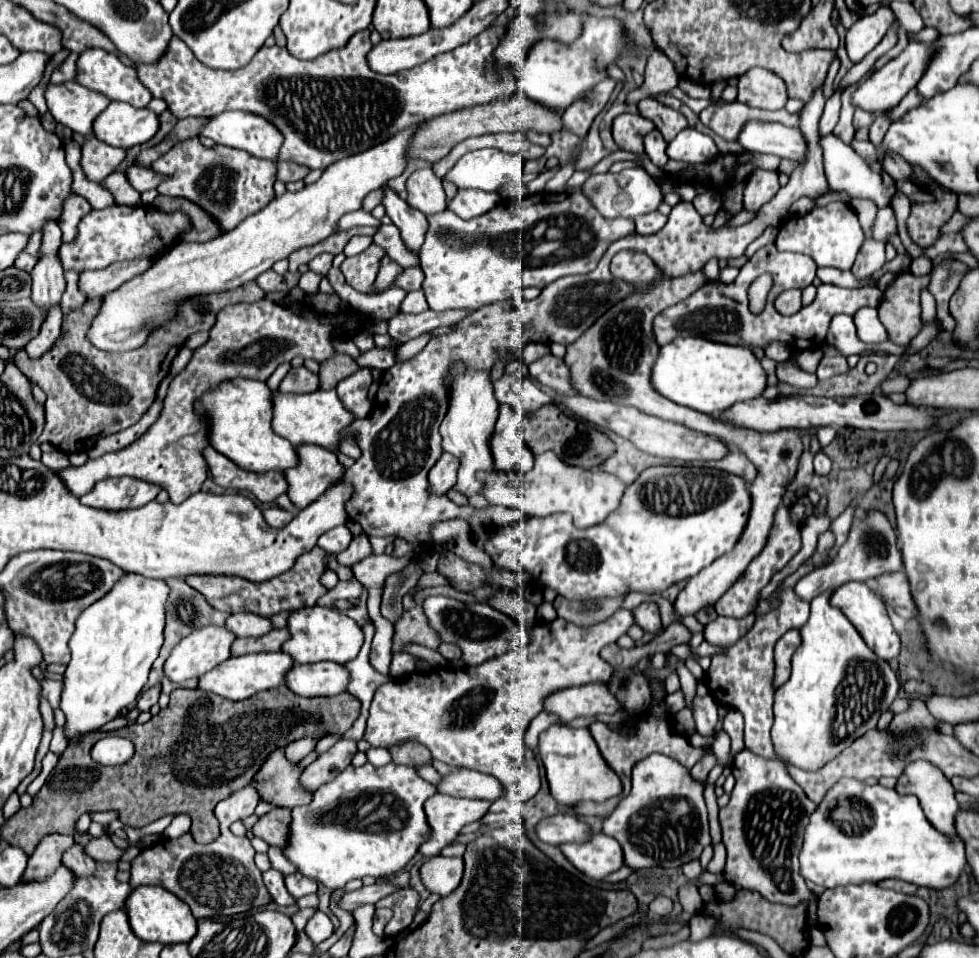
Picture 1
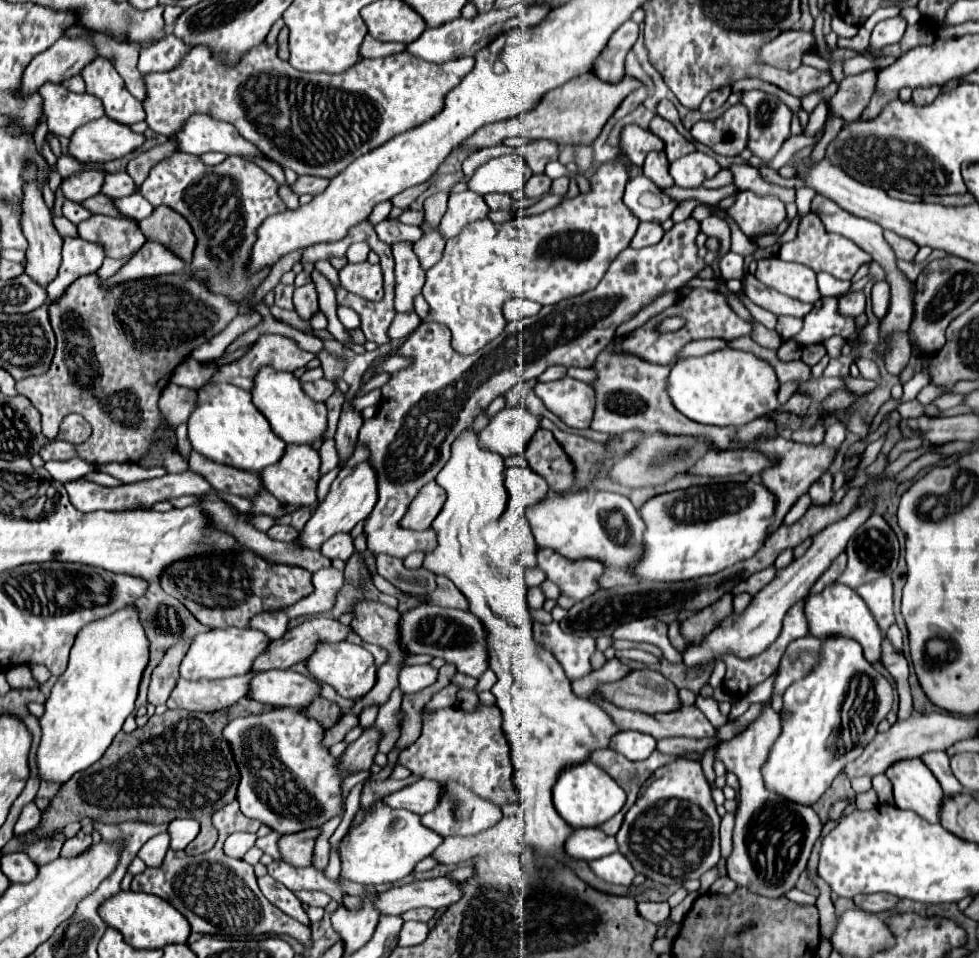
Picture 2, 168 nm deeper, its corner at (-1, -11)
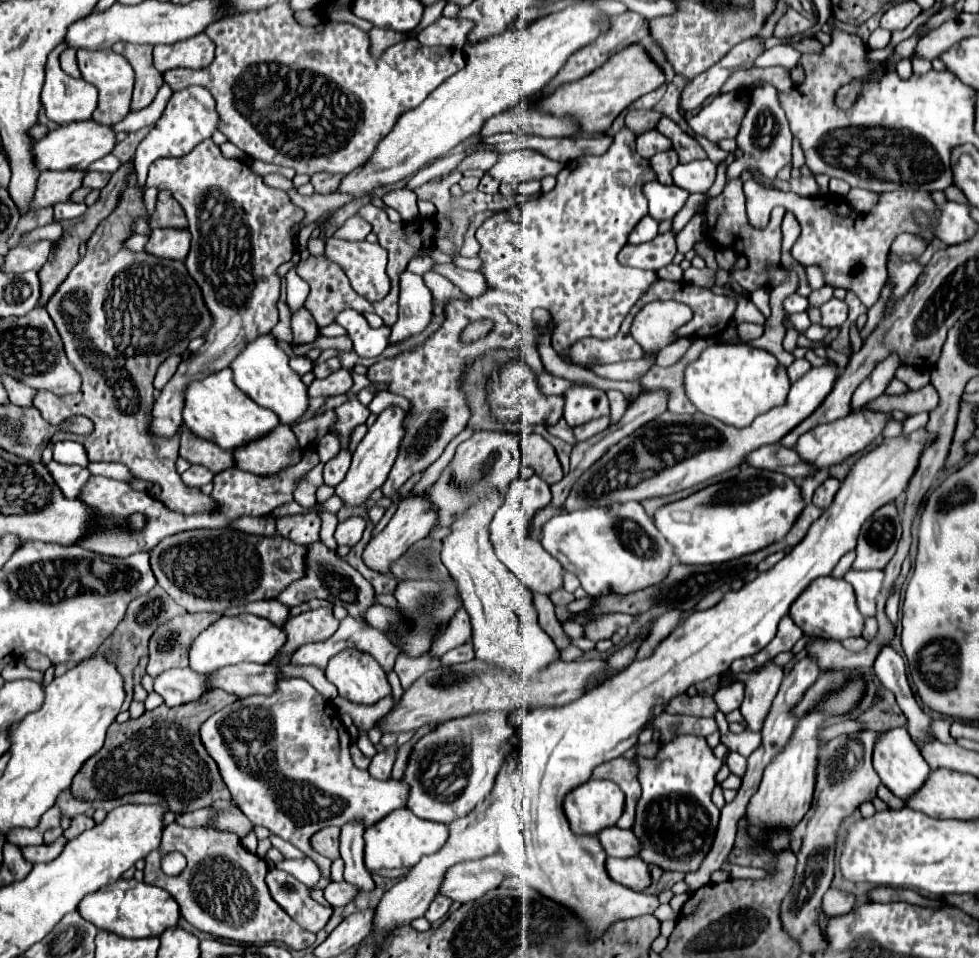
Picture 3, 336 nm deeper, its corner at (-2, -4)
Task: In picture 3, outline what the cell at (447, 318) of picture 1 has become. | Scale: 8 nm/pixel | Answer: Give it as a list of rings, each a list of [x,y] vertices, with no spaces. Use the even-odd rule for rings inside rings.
[[[342,449],[332,461],[324,465],[324,483],[328,487],[336,487],[346,477],[348,467],[350,467],[350,451]]]

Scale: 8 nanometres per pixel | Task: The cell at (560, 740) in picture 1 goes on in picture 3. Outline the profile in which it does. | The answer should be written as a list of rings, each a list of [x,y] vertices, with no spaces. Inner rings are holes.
[[[590,779],[586,785],[580,785],[572,793],[568,793],[564,801],[566,817],[570,821],[570,829],[574,829],[576,835],[598,835],[598,831],[606,827],[614,827],[616,821],[624,813],[624,793],[614,785],[612,781],[602,779]]]

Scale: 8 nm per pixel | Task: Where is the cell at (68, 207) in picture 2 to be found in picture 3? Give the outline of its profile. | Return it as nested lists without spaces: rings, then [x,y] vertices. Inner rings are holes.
[[[58,203],[54,205],[54,221],[64,221],[64,219],[76,219],[86,213],[86,203]]]

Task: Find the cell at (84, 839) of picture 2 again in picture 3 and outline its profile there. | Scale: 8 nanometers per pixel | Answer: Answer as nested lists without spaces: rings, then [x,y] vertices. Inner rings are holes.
[[[76,815],[76,817],[72,819],[70,829],[68,829],[68,831],[64,831],[64,835],[66,835],[68,839],[74,839],[74,837],[78,837],[80,833],[84,833],[86,829],[94,827],[94,825],[96,825],[96,823],[94,823],[94,819],[92,819],[92,817],[88,817],[88,815]]]

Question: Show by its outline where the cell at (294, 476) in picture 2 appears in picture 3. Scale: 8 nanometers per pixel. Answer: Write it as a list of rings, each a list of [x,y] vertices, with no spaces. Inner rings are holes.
[[[282,423],[274,431],[266,433],[266,437],[258,437],[258,441],[250,441],[232,453],[238,469],[262,475],[270,475],[282,467],[294,465],[294,461],[302,457],[290,425]]]

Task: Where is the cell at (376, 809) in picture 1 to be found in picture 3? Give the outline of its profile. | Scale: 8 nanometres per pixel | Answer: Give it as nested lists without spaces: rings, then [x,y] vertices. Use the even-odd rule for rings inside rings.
[[[402,807],[390,815],[386,815],[382,821],[378,821],[378,825],[374,825],[374,829],[366,829],[364,839],[366,839],[364,861],[366,861],[368,869],[414,867],[424,855],[432,855],[444,847],[444,843],[448,839],[448,825],[418,819],[414,813],[410,813],[410,809]]]

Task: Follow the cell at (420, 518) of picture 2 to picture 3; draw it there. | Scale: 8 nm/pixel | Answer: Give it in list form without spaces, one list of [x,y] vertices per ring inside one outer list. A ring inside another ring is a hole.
[[[416,495],[416,497],[410,497],[410,499],[402,501],[400,507],[398,507],[398,511],[396,511],[394,517],[390,519],[390,523],[388,523],[378,535],[374,535],[374,537],[370,539],[370,543],[366,545],[364,555],[362,555],[364,563],[366,563],[372,571],[382,573],[382,575],[388,575],[394,561],[398,561],[416,541],[428,537],[430,529],[434,527],[434,521],[436,521],[434,511],[430,509],[430,505],[426,505],[426,501],[422,501],[422,495]]]

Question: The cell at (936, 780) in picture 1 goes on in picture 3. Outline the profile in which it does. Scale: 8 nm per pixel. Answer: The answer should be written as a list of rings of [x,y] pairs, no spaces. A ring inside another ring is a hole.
[[[896,727],[896,729],[888,729],[884,733],[878,733],[872,763],[874,763],[874,769],[876,769],[878,777],[882,779],[882,783],[900,799],[906,799],[906,797],[910,797],[910,793],[918,791],[922,787],[922,783],[926,781],[926,777],[930,775],[930,767],[926,765],[924,757],[920,755],[918,747],[914,745],[910,733],[904,727]]]

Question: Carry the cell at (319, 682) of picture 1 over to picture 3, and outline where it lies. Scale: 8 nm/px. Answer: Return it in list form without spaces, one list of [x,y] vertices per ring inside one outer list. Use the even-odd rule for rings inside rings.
[[[236,663],[224,669],[216,669],[206,675],[210,689],[222,689],[236,697],[270,695],[280,679],[278,669],[258,663]]]

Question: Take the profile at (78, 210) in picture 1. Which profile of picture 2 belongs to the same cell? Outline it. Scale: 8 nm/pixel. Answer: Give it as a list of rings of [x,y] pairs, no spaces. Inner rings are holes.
[[[65,236],[61,272],[57,274],[57,280],[53,280],[53,284],[47,288],[47,306],[57,302],[77,278],[97,272],[103,260],[105,256],[101,256],[101,248],[97,248],[97,244]]]

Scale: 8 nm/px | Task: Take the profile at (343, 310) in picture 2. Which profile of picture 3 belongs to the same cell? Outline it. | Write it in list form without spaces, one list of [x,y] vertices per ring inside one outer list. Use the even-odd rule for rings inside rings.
[[[350,309],[338,313],[334,323],[342,325],[348,331],[354,351],[360,357],[378,357],[384,351],[388,337],[390,337],[390,327],[384,325],[380,329],[372,329],[360,313],[354,313]]]

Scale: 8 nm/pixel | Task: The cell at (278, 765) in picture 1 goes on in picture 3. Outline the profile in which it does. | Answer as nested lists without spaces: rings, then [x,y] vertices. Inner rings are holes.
[[[284,677],[276,683],[276,691],[272,695],[250,695],[236,699],[232,705],[216,711],[210,719],[206,719],[198,733],[204,749],[216,761],[220,775],[242,813],[246,813],[254,825],[270,829],[272,835],[282,837],[312,857],[321,875],[330,882],[333,881],[330,874],[331,860],[312,849],[312,835],[324,827],[342,827],[346,823],[362,823],[364,829],[368,829],[394,809],[406,805],[404,781],[378,781],[370,777],[368,771],[362,771],[352,763],[348,753],[352,739],[342,725],[338,711],[334,709],[332,701],[322,697],[306,679]]]

